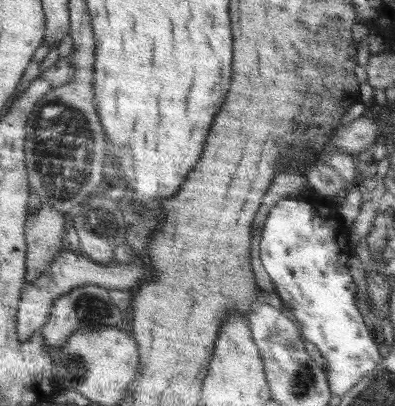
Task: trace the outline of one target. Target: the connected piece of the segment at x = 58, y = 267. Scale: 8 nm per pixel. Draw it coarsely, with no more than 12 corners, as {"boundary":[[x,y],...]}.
{"boundary":[[62,248],[25,285],[17,336],[47,322],[55,298],[85,284],[133,291],[151,274],[140,258],[100,264]]}

